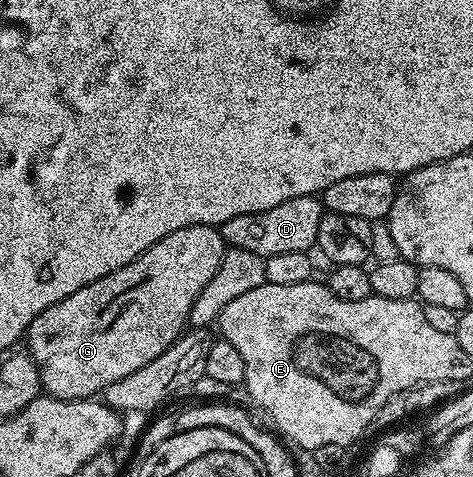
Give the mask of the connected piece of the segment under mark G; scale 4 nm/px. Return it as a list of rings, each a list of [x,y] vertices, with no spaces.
[[[189,225],[185,229],[177,229],[173,233],[161,237],[161,241],[157,241],[149,249],[145,249],[145,253],[141,253],[141,257],[137,257],[129,265],[117,269],[117,273],[109,273],[105,277],[93,281],[93,285],[85,285],[85,289],[77,289],[77,293],[69,293],[69,297],[65,297],[65,301],[57,301],[57,305],[49,305],[49,309],[45,309],[45,313],[37,313],[37,317],[33,317],[33,321],[27,326],[25,344],[27,343],[26,350],[29,352],[31,360],[35,362],[41,373],[44,392],[53,399],[90,399],[98,396],[103,388],[108,387],[113,381],[121,381],[121,377],[129,377],[129,373],[137,373],[137,369],[141,369],[141,365],[149,365],[149,361],[153,361],[153,357],[160,355],[166,347],[172,347],[175,340],[183,334],[188,326],[193,301],[197,301],[197,293],[201,293],[201,289],[205,289],[209,277],[213,277],[213,273],[217,273],[217,265],[221,265],[224,250],[225,244],[218,227]]]

